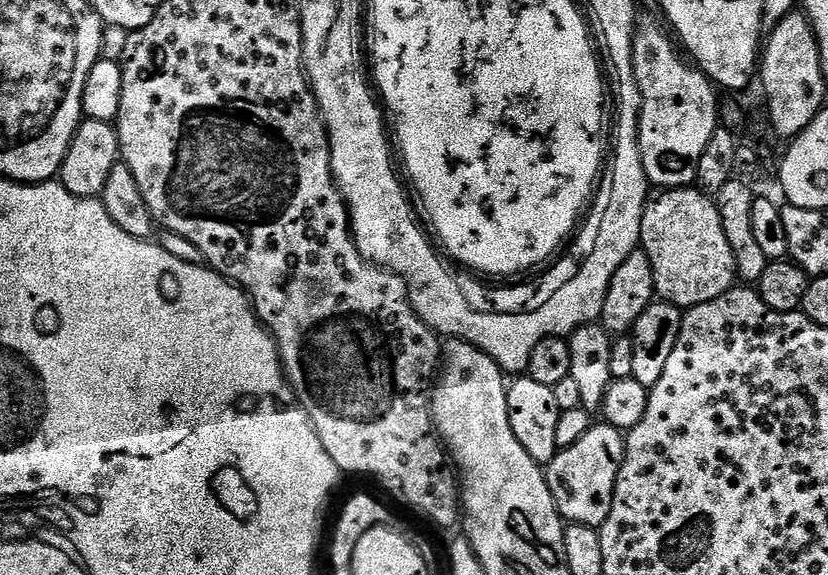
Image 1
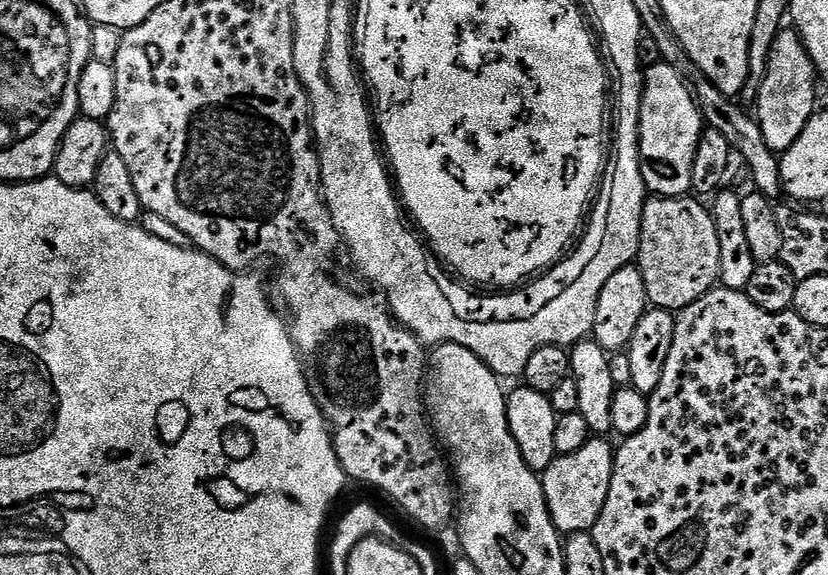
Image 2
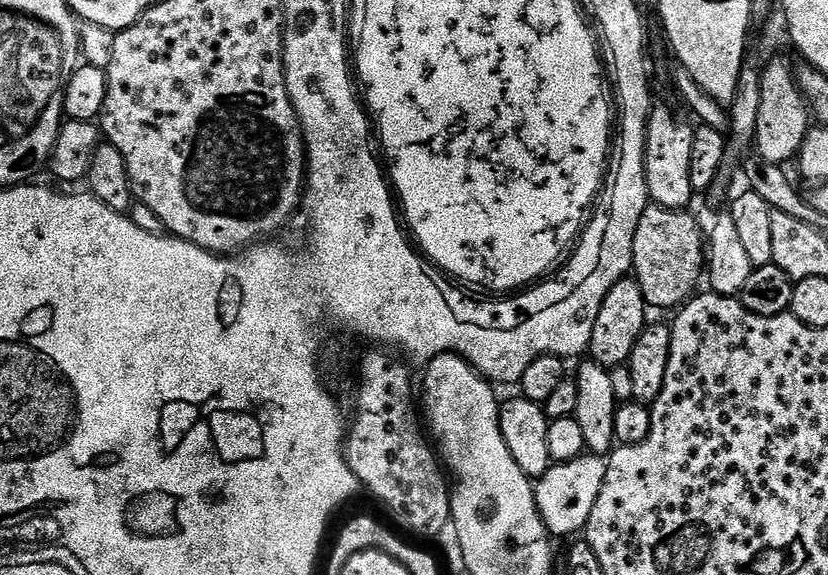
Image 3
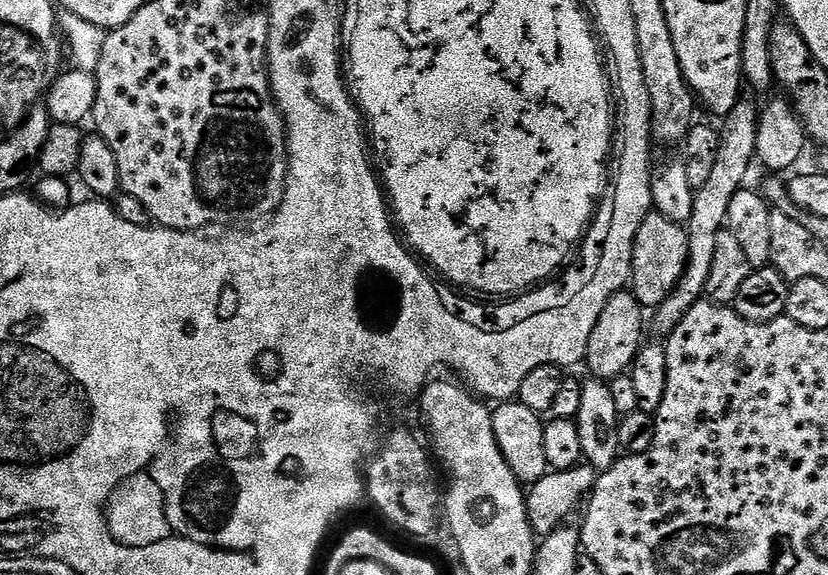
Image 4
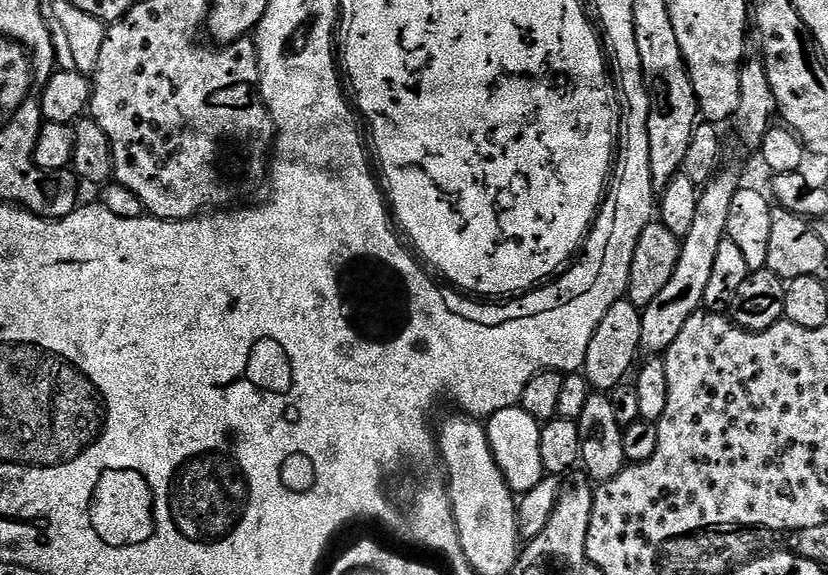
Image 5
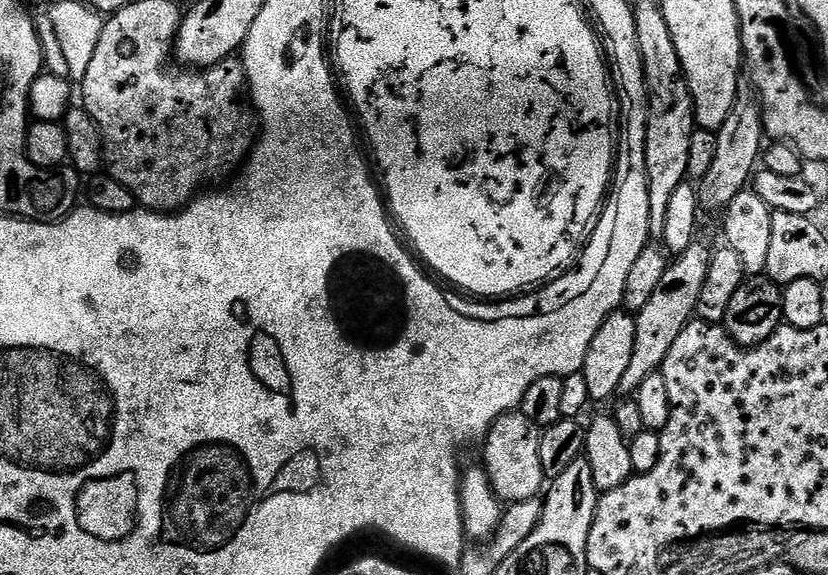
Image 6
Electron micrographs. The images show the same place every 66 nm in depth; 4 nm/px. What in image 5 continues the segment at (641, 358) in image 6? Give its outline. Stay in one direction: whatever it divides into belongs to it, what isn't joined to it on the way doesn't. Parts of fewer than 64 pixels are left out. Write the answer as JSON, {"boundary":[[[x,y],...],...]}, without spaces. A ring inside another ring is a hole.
{"boundary":[[[724,166],[699,189],[698,211],[694,214],[694,223],[690,225],[690,234],[683,236],[680,241],[678,266],[674,266],[674,274],[670,277],[670,282],[666,282],[666,287],[659,292],[658,298],[654,298],[654,302],[650,302],[650,306],[641,311],[641,353],[656,358],[667,352],[674,338],[678,338],[682,326],[690,322],[695,312],[701,311],[706,286],[710,283],[710,273],[714,270],[714,261],[718,259],[718,246],[722,246],[728,235],[730,202],[734,202],[734,194],[740,187],[742,180],[739,170]]]}

